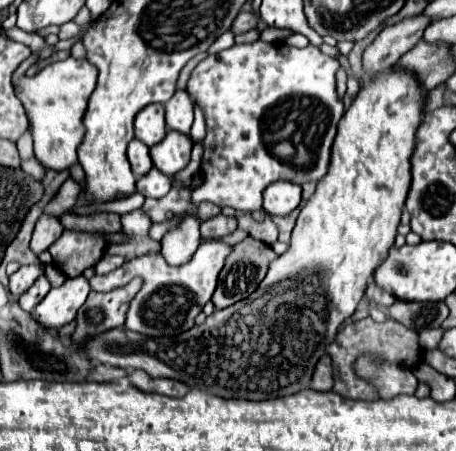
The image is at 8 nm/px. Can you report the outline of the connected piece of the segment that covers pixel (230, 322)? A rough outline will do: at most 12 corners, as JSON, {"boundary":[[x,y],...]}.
{"boundary":[[390,71],[248,299],[96,363],[222,399],[306,389],[394,245],[424,95]]}

